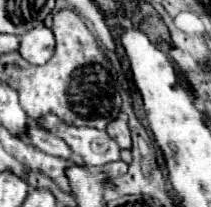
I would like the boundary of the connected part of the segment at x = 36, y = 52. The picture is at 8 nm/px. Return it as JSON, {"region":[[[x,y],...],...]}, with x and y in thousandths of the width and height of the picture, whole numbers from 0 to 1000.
{"region":[[[166,130],[100,169],[90,256],[147,314],[204,314],[251,275],[261,246],[261,169],[232,130]]]}

